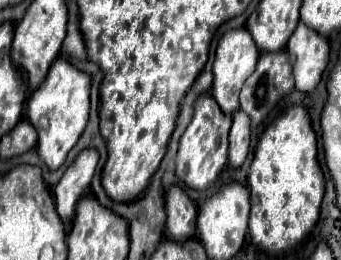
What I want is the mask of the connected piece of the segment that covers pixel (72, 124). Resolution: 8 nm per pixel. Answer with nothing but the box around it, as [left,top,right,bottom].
[27,56,91,170]

